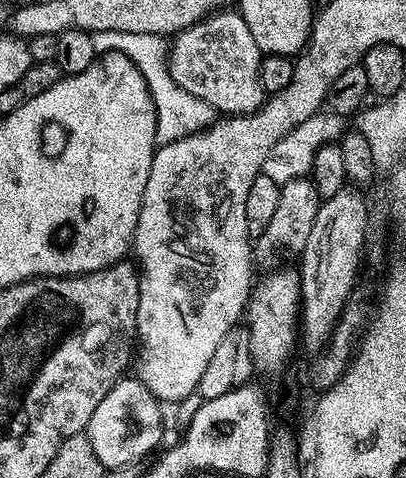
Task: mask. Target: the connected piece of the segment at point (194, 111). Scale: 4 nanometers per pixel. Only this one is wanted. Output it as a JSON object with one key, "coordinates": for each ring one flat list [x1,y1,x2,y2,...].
{"coordinates":[[126,33,125,35,102,35,102,43,106,43,106,53,121,51,134,62,136,69,144,77,150,90,152,101,156,105,156,141,159,145,171,143,185,135,202,131,215,122,216,112,208,105,208,101,200,101,200,97,192,97,176,81,170,72,168,43,163,36,152,33]]}

